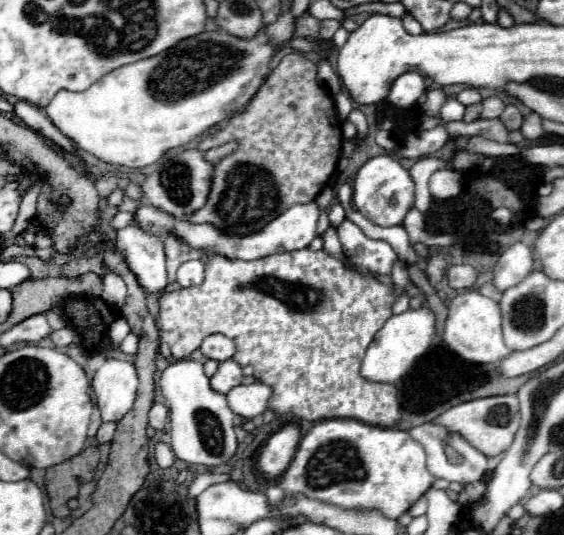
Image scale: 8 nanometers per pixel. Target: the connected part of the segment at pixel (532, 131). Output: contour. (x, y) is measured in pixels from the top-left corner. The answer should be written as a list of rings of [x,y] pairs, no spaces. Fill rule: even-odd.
[[[531,113],[531,115],[527,115],[527,117],[525,117],[525,121],[523,121],[523,127],[521,127],[521,133],[523,133],[527,139],[531,139],[531,141],[539,139],[539,137],[543,135],[541,117],[539,117],[537,113]]]

